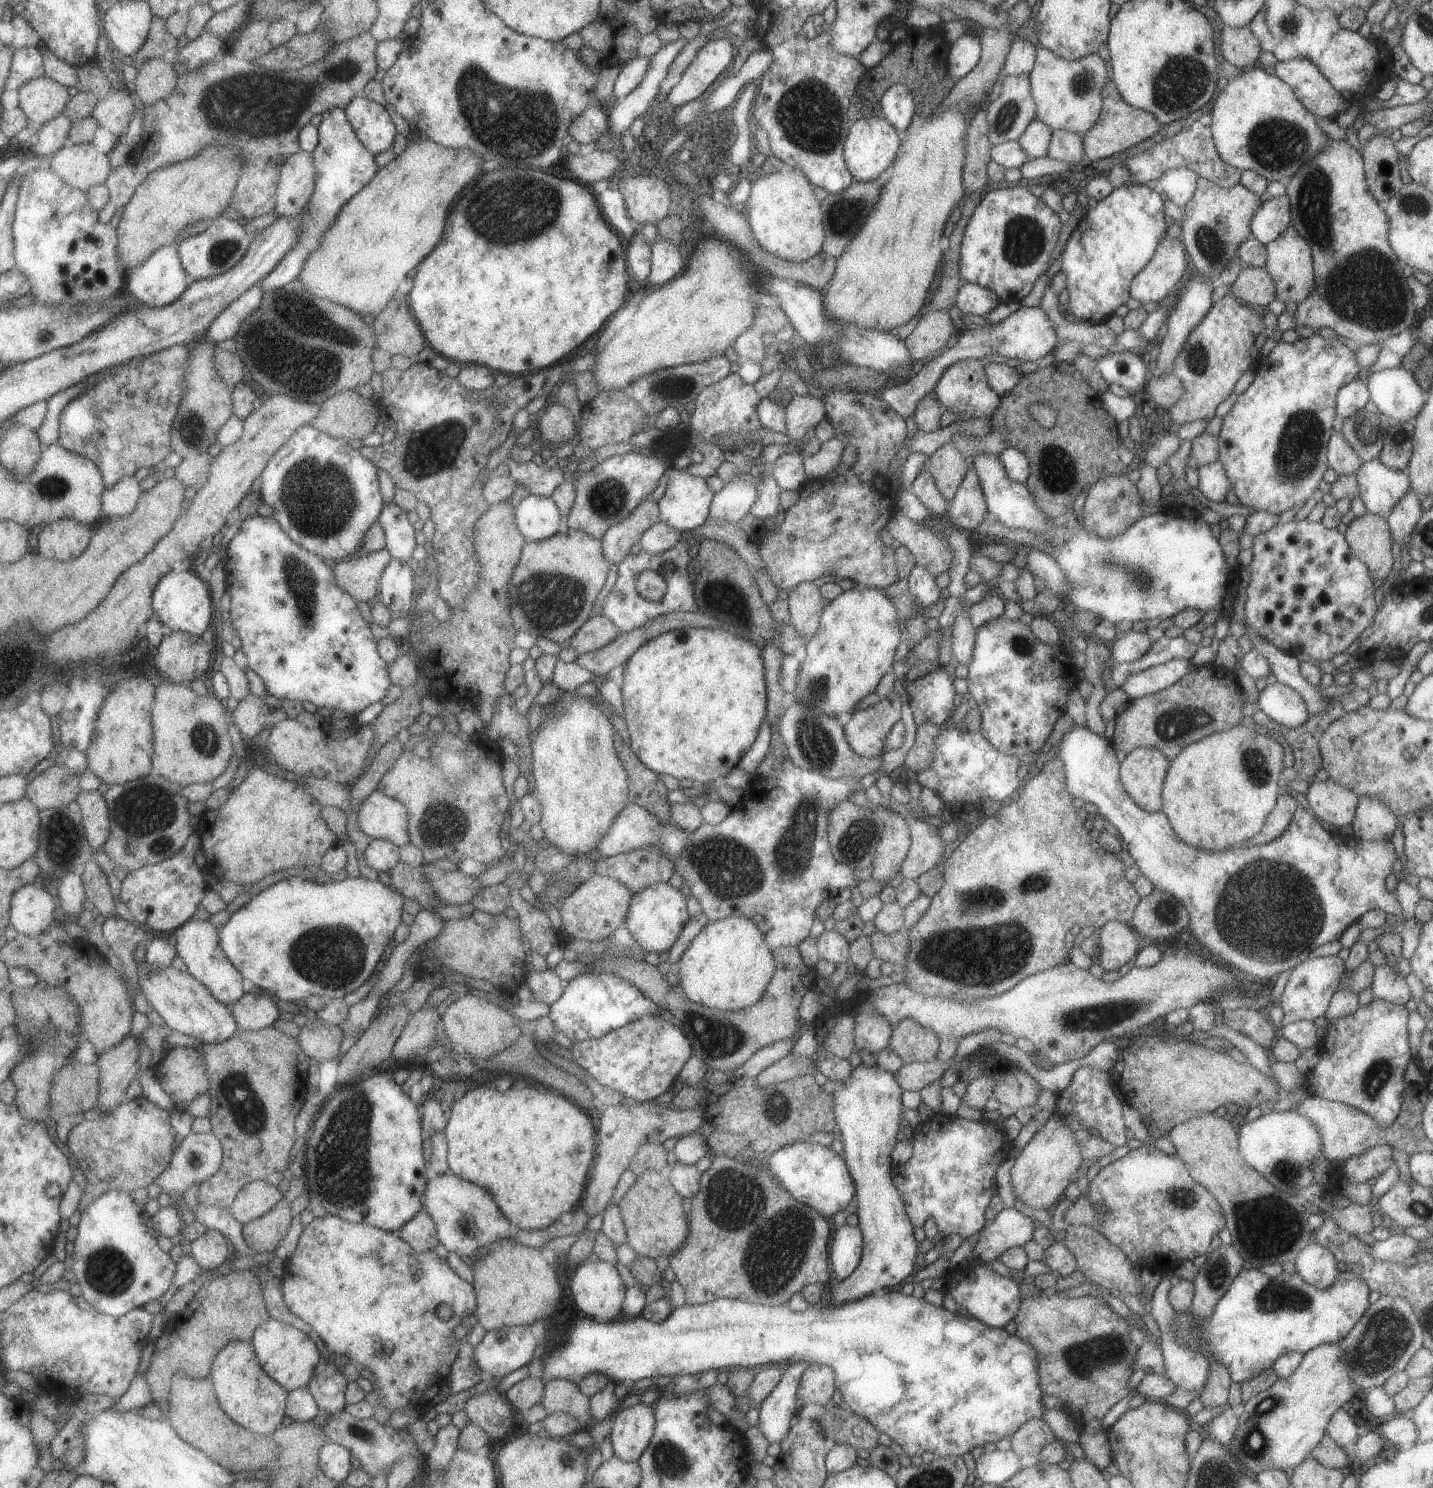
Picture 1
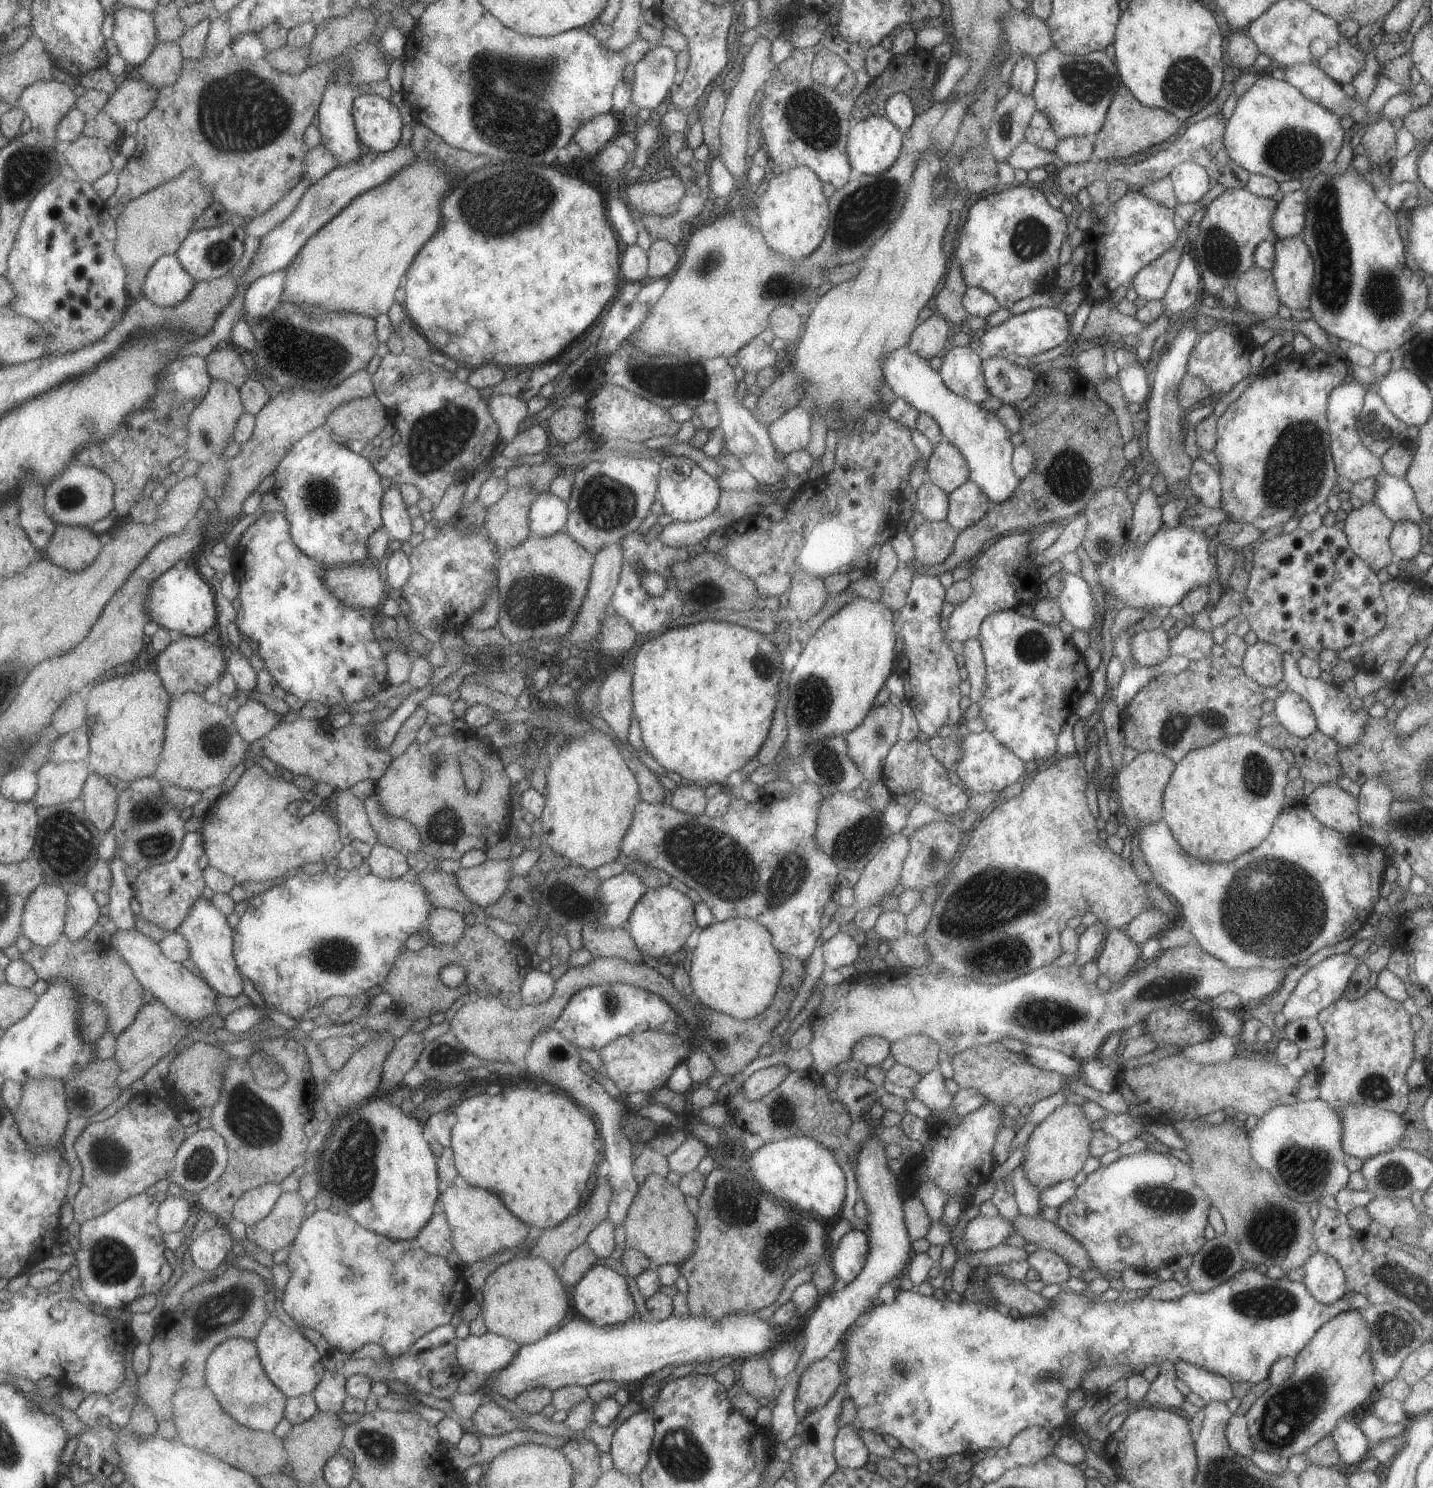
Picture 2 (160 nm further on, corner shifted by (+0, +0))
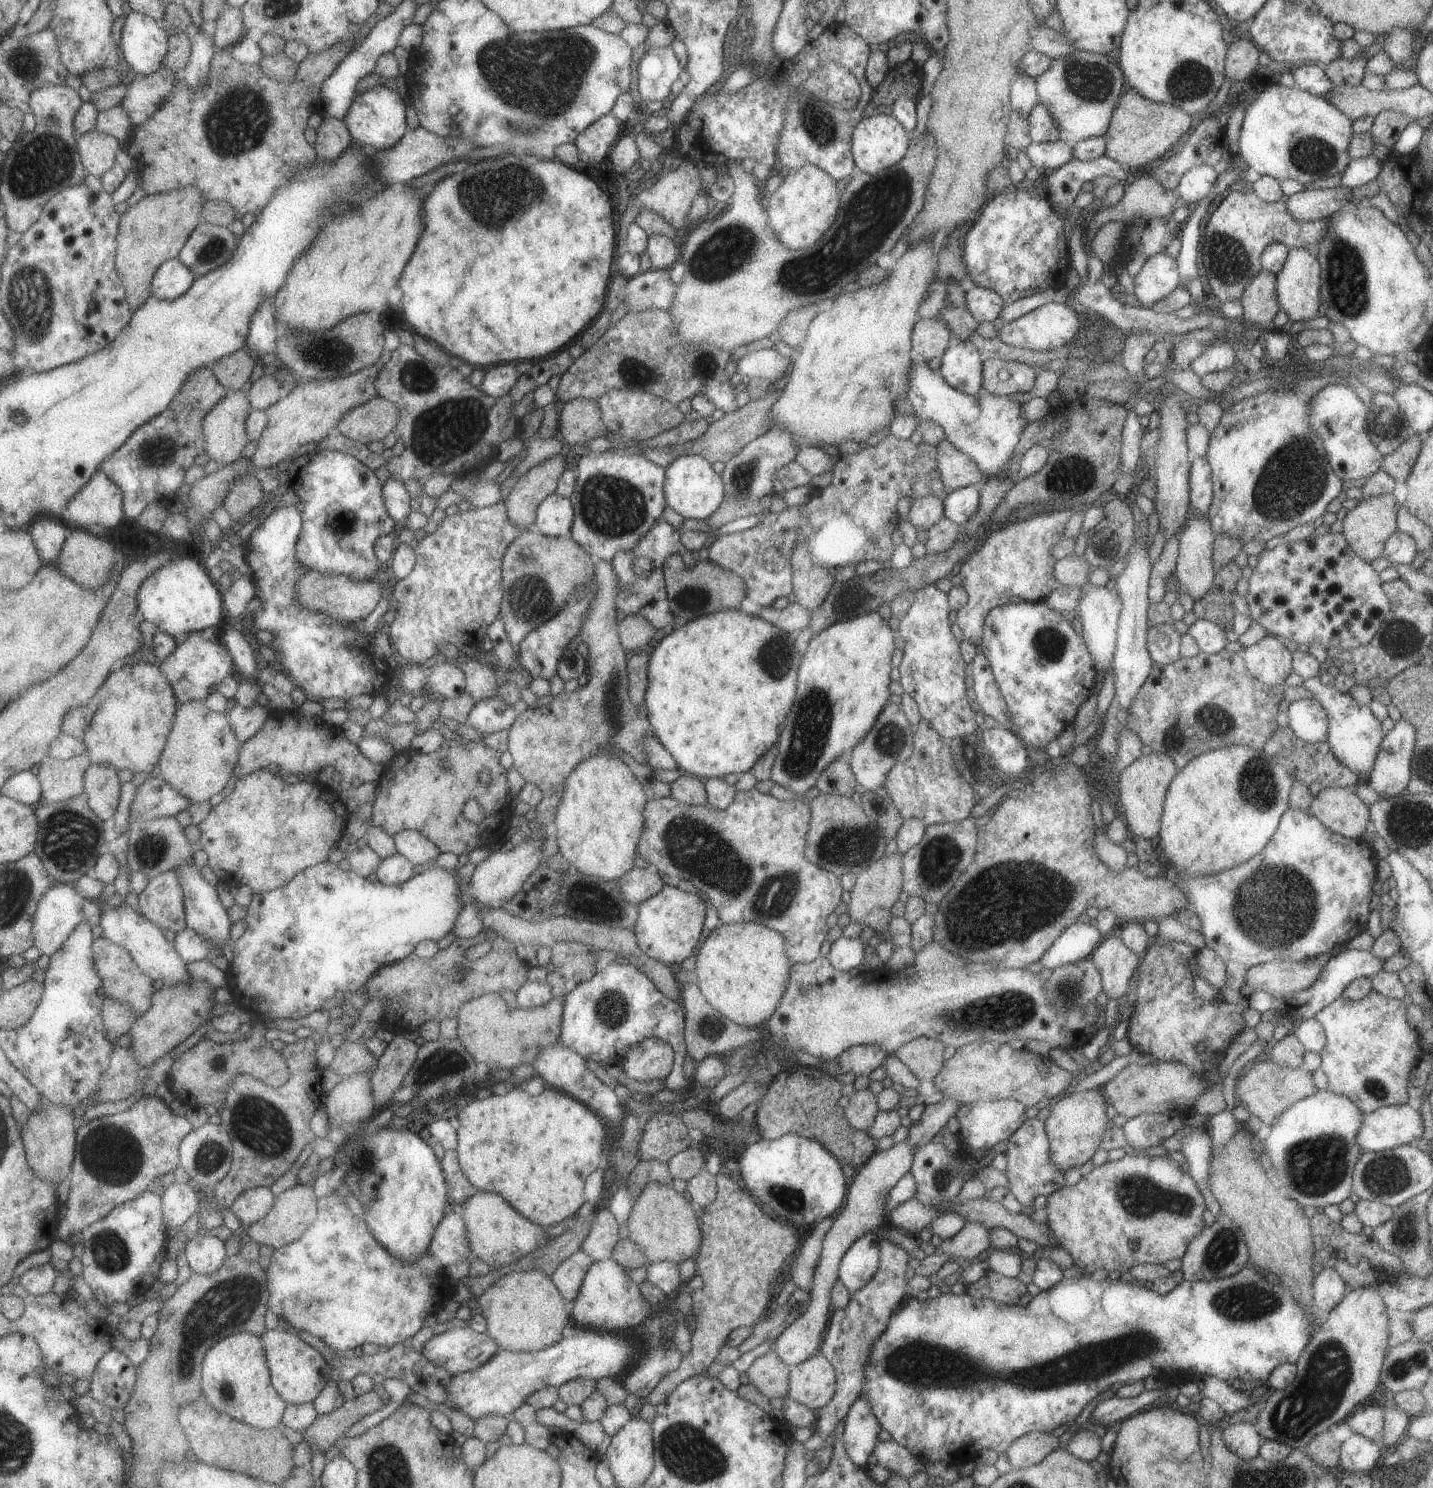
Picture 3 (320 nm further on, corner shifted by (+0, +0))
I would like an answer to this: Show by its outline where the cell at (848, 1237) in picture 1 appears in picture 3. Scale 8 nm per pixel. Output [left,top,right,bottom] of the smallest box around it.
[838,1232,879,1291]

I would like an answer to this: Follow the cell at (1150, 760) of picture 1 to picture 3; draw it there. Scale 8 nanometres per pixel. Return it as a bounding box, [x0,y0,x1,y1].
[1116,752,1178,841]

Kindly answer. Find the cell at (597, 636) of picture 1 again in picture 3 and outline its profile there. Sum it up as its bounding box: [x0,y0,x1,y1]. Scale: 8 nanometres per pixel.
[618,615,656,652]

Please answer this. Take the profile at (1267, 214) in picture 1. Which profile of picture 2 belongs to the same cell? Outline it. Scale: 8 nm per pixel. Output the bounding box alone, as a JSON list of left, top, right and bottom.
[1269,190,1305,239]

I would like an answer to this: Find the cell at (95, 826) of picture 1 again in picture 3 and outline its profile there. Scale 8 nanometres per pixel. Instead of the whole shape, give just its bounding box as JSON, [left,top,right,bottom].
[86,764,121,820]

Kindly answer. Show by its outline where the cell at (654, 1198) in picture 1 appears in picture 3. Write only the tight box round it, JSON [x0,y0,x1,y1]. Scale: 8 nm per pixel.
[626,1182,702,1263]

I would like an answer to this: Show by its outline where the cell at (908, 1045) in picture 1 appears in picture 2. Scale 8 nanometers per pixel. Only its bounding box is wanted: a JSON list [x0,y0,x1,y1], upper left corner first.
[889,1034,940,1077]

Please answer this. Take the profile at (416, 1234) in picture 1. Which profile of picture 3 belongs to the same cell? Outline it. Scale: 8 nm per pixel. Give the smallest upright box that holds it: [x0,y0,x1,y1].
[429,1211,470,1268]

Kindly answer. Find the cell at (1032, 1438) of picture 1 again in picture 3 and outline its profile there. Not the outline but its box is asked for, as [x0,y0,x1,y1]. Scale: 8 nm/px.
[1003,1432,1059,1469]

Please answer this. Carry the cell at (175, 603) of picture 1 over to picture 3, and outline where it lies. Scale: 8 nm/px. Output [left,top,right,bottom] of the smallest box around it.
[138,555,224,635]

